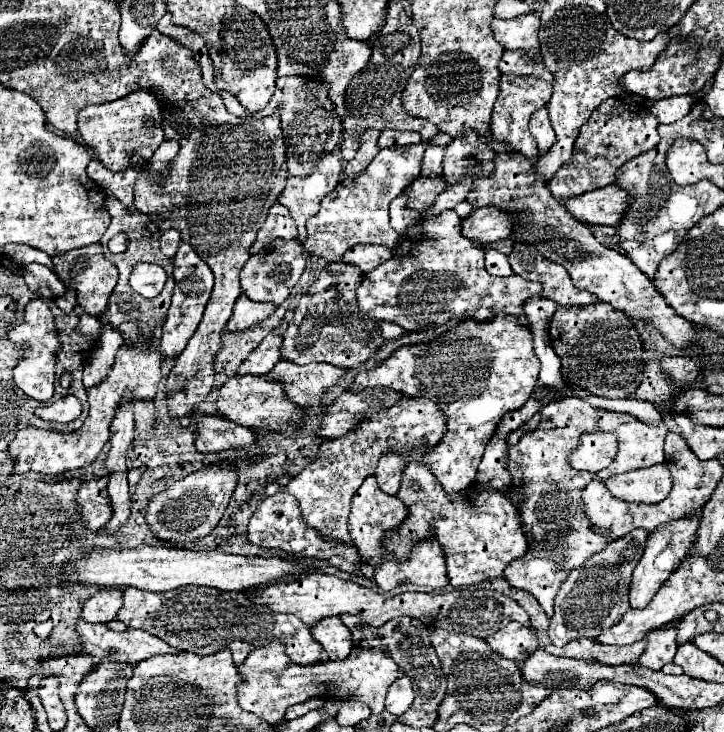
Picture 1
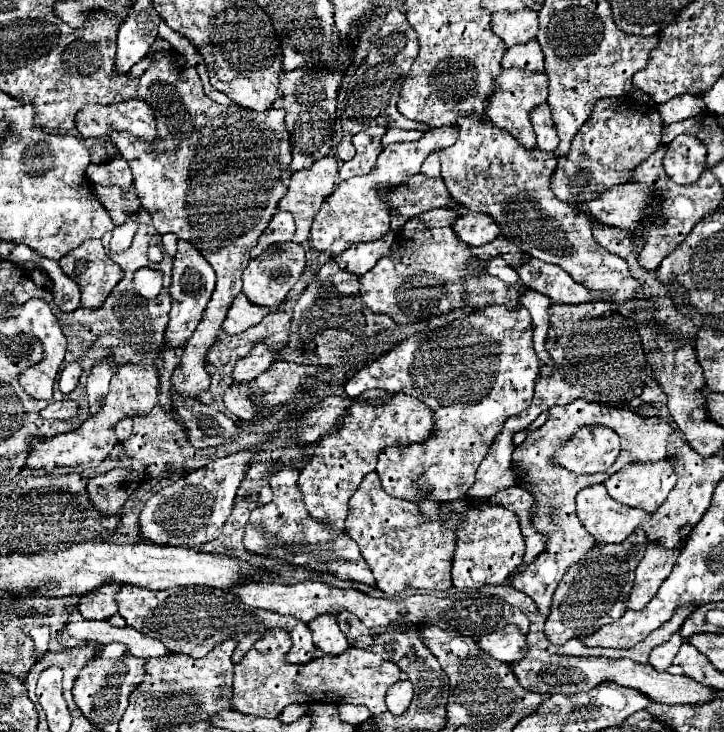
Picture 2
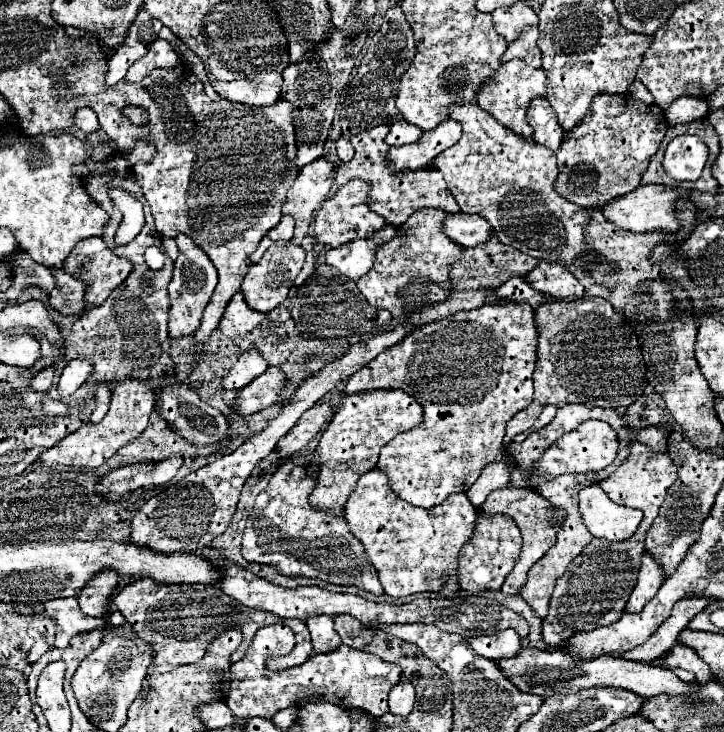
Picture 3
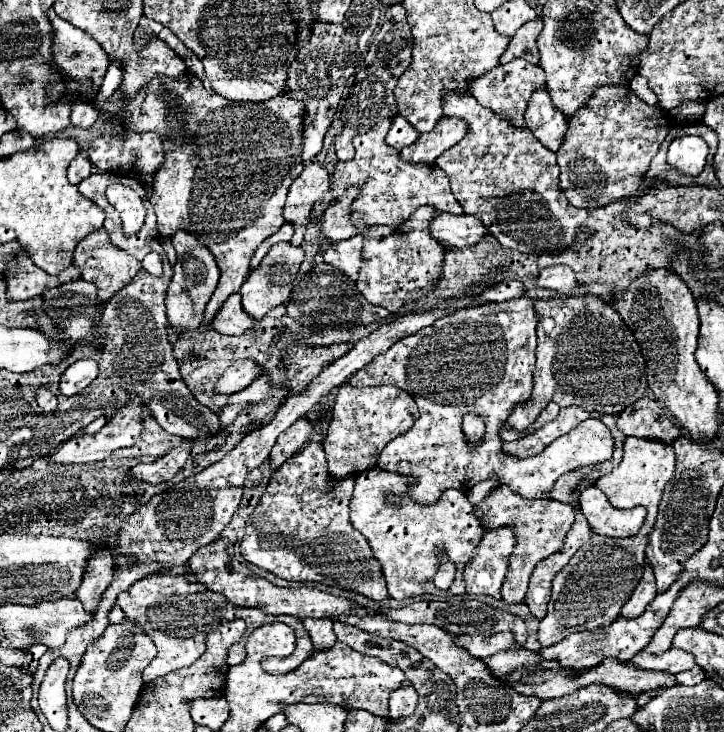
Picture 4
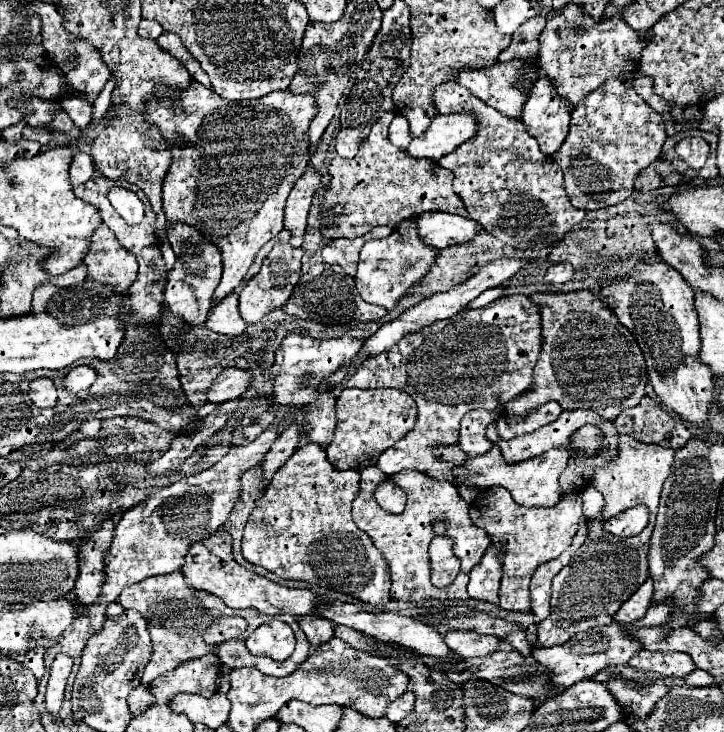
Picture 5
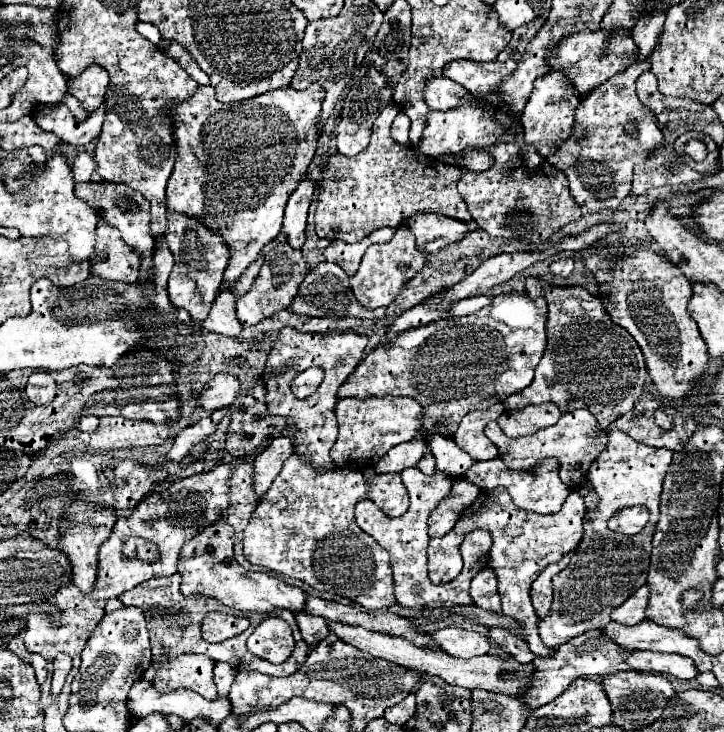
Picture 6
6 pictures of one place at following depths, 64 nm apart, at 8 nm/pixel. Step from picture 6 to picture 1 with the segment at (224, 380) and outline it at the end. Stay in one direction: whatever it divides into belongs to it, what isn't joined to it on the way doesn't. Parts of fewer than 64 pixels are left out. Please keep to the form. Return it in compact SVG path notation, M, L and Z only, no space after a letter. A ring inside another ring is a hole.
M268 334L256 350L248 354L248 358L238 366L238 376L242 374L268 374L274 368L274 362L280 360L280 346L282 336L280 334Z

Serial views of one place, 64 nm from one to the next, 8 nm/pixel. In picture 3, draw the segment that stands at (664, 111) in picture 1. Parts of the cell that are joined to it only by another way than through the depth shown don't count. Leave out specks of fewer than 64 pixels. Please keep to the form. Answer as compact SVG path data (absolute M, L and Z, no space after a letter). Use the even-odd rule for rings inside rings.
M678 98L676 102L672 102L672 106L666 110L666 120L670 124L684 124L684 122L692 122L698 118L704 118L708 114L708 102L702 98Z

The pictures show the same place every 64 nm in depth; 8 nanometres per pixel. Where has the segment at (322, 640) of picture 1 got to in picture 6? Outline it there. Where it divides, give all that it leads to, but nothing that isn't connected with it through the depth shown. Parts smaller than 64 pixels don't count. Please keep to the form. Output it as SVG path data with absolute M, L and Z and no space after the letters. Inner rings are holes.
M302 612L302 614L296 614L296 622L298 622L298 628L302 632L304 642L310 646L324 640L330 634L326 620L322 620L320 616L312 616L312 614Z

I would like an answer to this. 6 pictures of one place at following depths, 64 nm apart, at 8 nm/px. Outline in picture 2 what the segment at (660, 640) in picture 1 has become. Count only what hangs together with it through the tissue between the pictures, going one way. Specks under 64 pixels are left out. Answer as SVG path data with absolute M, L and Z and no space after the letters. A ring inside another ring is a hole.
M674 634L666 644L662 646L656 646L650 654L650 664L656 668L656 670L668 670L668 666L672 664L672 658L676 656L678 648L684 644L684 638L680 634Z

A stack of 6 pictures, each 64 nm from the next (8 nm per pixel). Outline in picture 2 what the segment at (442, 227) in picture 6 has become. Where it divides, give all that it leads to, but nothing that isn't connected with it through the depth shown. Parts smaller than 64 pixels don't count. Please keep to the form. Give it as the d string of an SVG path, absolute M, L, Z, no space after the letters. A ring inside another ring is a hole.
M466 210L454 220L454 232L468 246L482 246L482 244L492 242L500 234L500 228L490 216L482 212Z

